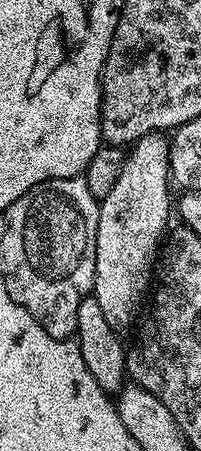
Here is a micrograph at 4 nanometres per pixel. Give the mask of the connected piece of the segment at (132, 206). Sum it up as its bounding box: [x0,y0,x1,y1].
[93,134,173,330]

